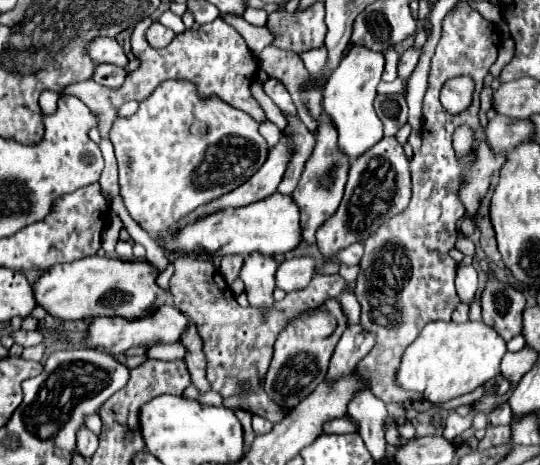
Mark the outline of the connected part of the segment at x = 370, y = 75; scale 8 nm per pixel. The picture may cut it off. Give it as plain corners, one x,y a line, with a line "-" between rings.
352,47
348,55
340,61
336,71
330,75
326,87
324,87
324,115
332,119
332,125
338,131
338,143
340,151
348,155
348,159
358,159
368,151
368,147
374,147
382,139
382,121
378,119
374,111
374,99
376,99
376,87
380,83
384,71
384,55
372,53
366,47

